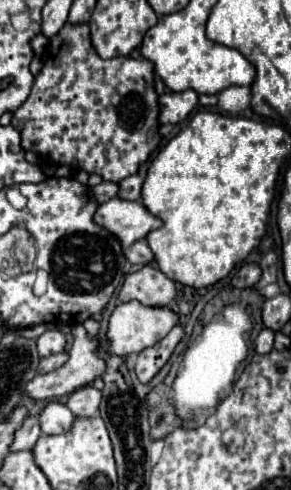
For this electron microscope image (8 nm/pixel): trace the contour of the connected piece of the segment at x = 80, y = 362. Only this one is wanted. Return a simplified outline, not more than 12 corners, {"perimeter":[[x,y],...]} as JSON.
{"perimeter":[[72,325],[70,359],[36,375],[24,395],[56,399],[106,371],[98,337]]}

